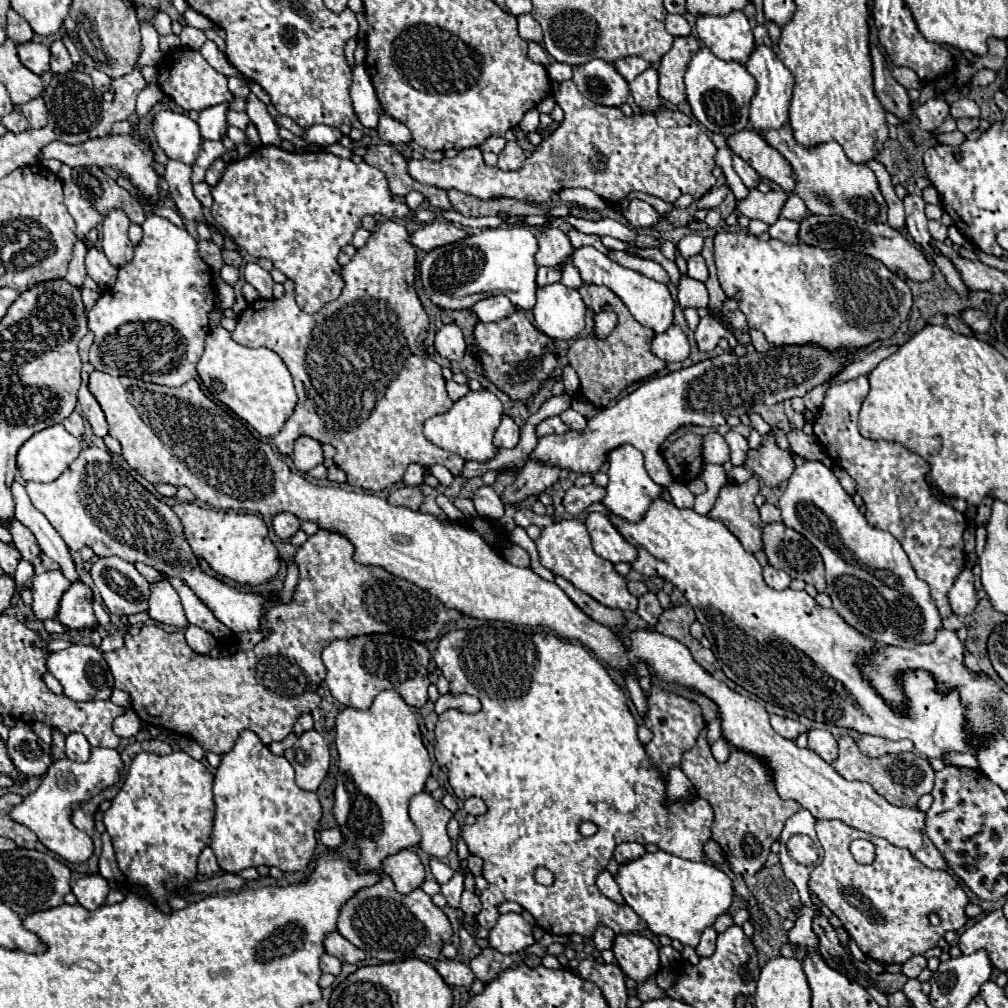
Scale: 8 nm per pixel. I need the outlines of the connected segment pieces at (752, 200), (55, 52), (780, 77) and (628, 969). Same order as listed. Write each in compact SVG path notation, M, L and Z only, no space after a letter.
M772 189L770 193L750 191L750 195L744 201L738 201L736 211L748 219L760 219L768 225L774 225L780 219L780 211L784 203L788 201L788 193L782 189Z
M54 41L52 47L50 47L50 51L52 51L52 61L50 61L52 73L68 73L68 71L74 69L74 63L70 59L70 53L64 47L62 41Z
M756 45L754 53L750 55L746 63L746 69L758 83L758 89L756 89L756 95L752 97L752 107L750 107L750 121L754 129L762 131L762 129L782 127L788 121L788 103L790 103L792 87L794 87L792 73L784 67L784 63L776 57L776 53L768 49L766 45Z
M634 933L616 935L612 951L620 969L638 983L646 981L650 975L658 971L658 963L660 963L658 947L642 935L634 935Z

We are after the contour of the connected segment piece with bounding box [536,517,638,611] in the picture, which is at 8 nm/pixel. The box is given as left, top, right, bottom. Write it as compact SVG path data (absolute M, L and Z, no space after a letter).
M564 519L556 521L550 527L542 529L542 535L536 539L540 563L550 569L554 575L560 575L568 579L576 589L588 593L594 597L598 603L612 607L612 609L622 609L622 611L636 611L638 599L628 591L626 587L626 577L620 575L614 565L602 557L598 557L592 551L590 545L590 535L586 525L580 519Z

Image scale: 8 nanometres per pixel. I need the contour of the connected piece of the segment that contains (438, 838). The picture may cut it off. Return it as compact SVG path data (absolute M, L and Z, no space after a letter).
M422 791L410 801L410 819L422 833L420 847L432 857L446 857L450 853L450 837L446 825L452 819L452 813L436 801L428 791Z

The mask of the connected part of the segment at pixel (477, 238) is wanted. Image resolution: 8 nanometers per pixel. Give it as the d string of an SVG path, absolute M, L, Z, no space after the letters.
M496 227L496 229L482 229L476 235L468 235L458 243L450 243L444 247L436 247L420 263L420 277L426 289L426 295L444 309L470 309L472 303L492 297L492 295L506 295L518 309L530 311L536 303L536 271L538 265L534 255L538 251L538 239L528 227Z

